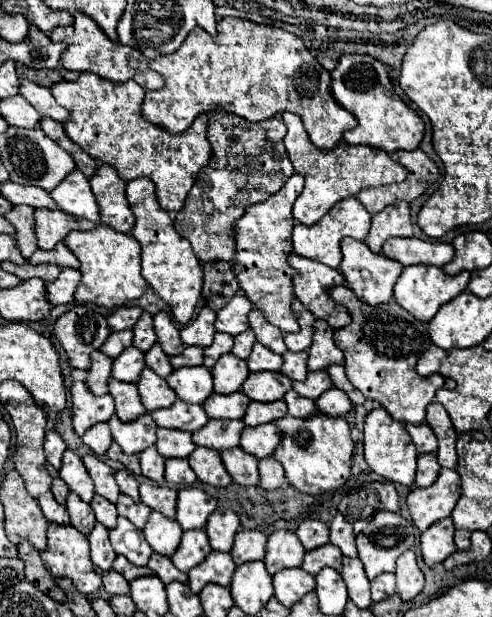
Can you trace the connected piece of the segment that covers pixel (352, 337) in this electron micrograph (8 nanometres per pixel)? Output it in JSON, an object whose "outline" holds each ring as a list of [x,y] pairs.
{"outline":[[[335,286],[329,296],[347,306],[353,318],[353,322],[343,330],[335,330],[335,344],[345,354],[345,370],[351,384],[369,400],[381,402],[395,420],[403,424],[425,422],[425,408],[435,400],[435,392],[439,388],[455,388],[455,382],[441,374],[419,376],[415,370],[419,356],[433,344],[427,324],[409,316],[409,312],[405,312],[405,308],[397,302],[389,302],[379,308],[365,306],[347,286]]]}

